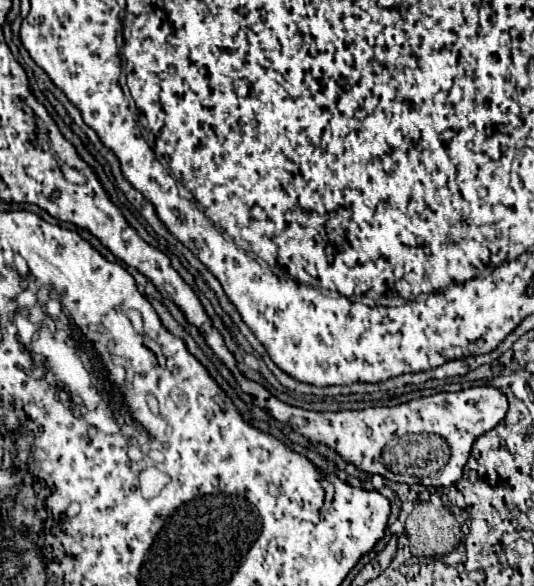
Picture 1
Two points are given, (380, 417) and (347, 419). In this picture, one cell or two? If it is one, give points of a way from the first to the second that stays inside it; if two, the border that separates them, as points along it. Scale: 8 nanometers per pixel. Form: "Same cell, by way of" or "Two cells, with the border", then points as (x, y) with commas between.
Same cell, by way of (373, 418)

